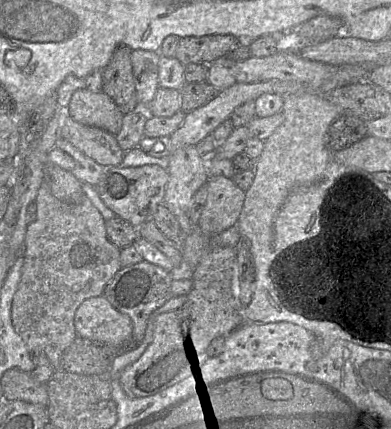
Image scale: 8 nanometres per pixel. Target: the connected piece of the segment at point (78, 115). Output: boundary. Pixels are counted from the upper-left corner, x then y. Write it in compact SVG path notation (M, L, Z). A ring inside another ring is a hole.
M77 90L68 105L69 116L78 123L94 126L113 135L122 127L124 114L114 101L105 93Z

